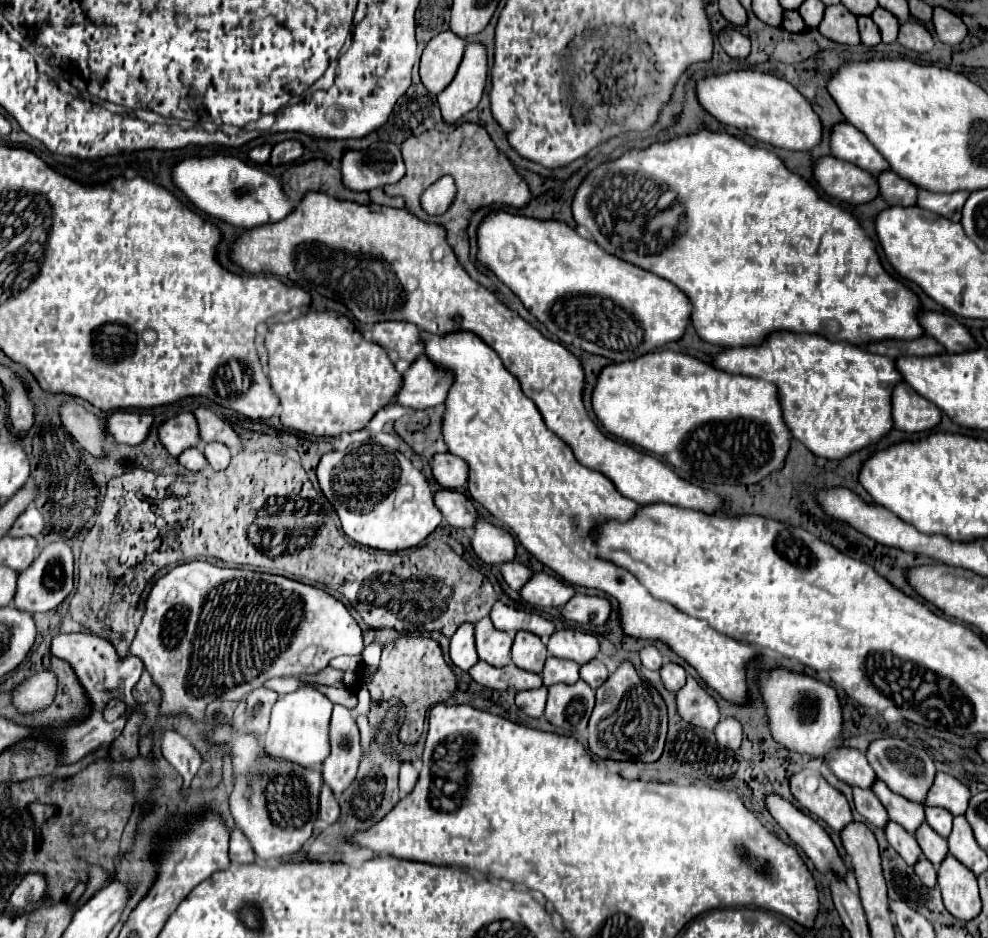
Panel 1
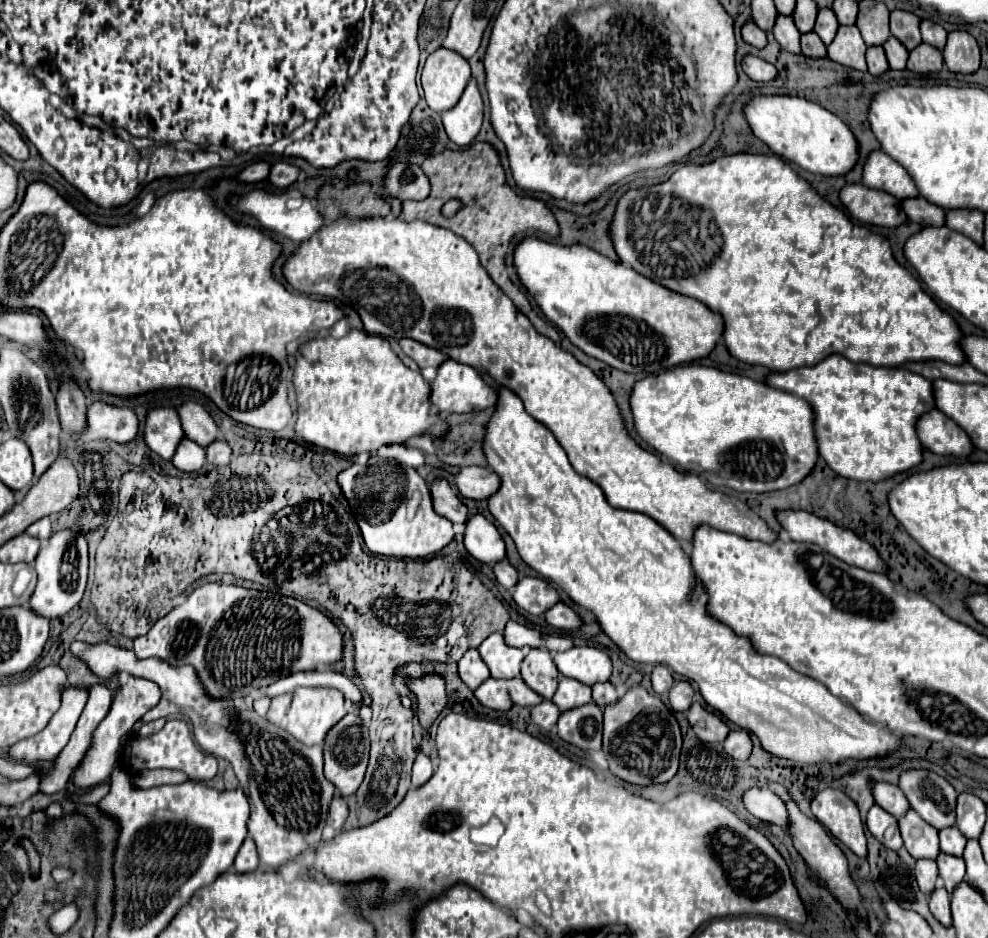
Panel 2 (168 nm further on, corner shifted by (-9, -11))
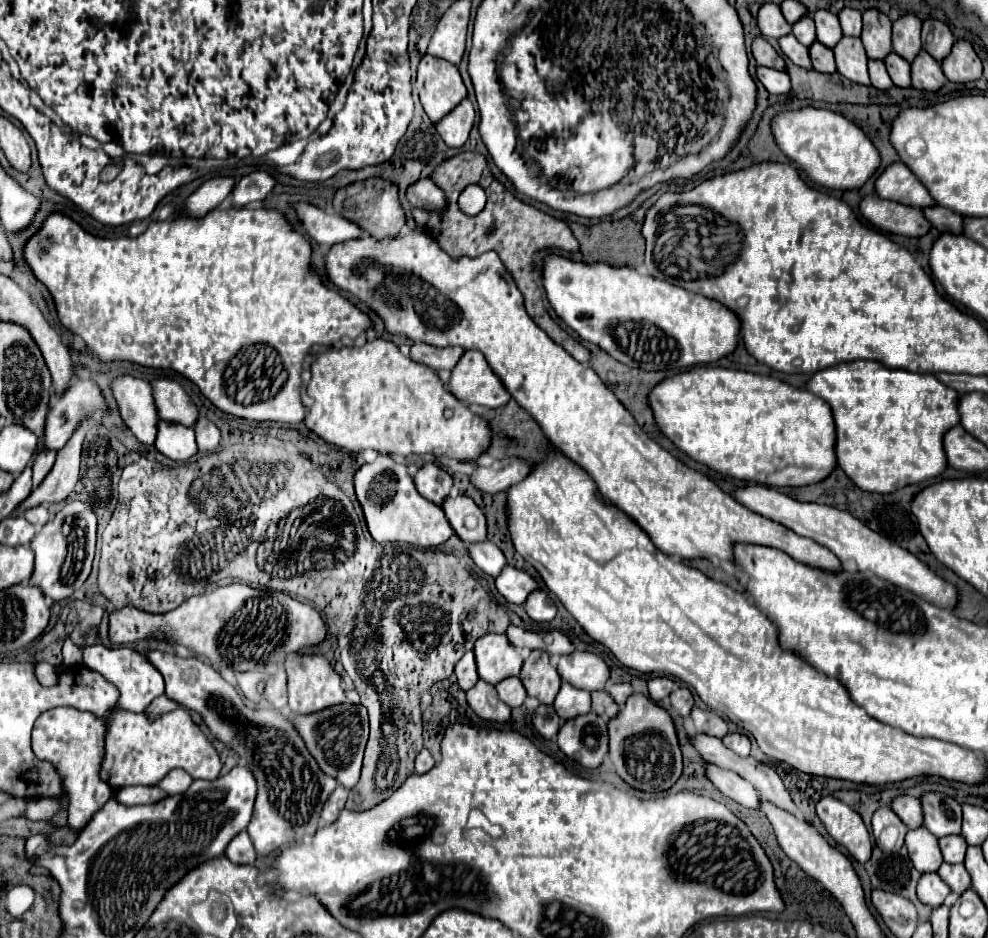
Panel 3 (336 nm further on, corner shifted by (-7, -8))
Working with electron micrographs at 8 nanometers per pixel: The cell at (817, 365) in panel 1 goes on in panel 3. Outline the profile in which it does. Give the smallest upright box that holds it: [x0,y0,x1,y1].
[806,361,960,493]

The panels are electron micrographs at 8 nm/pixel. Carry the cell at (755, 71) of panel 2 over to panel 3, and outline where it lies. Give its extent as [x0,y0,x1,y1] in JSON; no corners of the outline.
[756,67,792,95]

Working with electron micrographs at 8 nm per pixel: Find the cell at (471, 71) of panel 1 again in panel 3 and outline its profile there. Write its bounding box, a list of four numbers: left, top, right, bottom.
[436,99,476,147]

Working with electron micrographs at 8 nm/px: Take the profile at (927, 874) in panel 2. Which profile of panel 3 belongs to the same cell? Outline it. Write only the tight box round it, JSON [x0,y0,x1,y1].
[918,873,952,907]

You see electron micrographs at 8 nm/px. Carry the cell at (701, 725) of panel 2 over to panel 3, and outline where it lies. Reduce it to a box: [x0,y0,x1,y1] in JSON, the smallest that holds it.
[692,709,728,737]

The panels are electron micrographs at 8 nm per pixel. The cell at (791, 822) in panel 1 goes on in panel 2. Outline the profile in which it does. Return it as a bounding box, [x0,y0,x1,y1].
[744,788,786,828]

